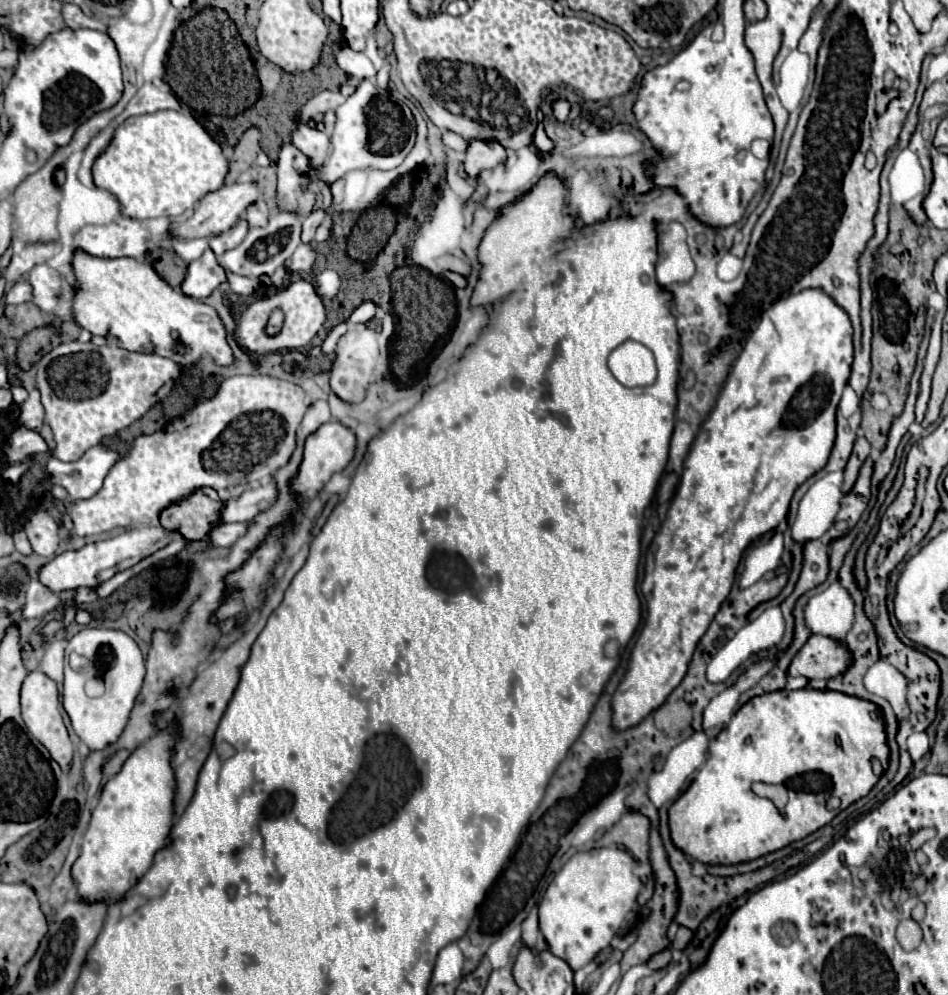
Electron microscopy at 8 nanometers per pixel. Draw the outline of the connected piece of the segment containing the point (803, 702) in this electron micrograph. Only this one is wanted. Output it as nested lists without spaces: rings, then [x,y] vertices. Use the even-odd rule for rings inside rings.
[[[817,689],[771,691],[747,701],[735,713],[733,721],[723,731],[717,731],[707,763],[697,769],[687,791],[669,807],[669,831],[675,847],[691,861],[701,861],[705,865],[737,865],[779,851],[827,825],[835,817],[835,813],[825,809],[825,797],[829,793],[835,793],[841,799],[841,809],[845,809],[853,801],[865,797],[879,781],[871,769],[871,757],[879,759],[883,769],[887,769],[889,749],[885,743],[883,719],[875,717],[875,711],[877,707],[873,703],[859,697]],[[753,781],[783,783],[789,787],[785,817],[777,811],[773,801],[757,797],[751,791]]]

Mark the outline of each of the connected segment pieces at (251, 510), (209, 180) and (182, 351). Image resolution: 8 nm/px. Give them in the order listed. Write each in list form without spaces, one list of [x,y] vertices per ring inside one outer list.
[[[265,483],[255,491],[245,491],[237,499],[221,497],[223,509],[219,515],[221,523],[239,523],[253,519],[259,511],[269,507],[275,501],[275,487],[273,483]]]
[[[157,111],[151,115],[129,117],[113,133],[109,149],[97,157],[93,163],[93,181],[99,189],[105,189],[117,197],[125,217],[133,219],[151,219],[151,217],[169,217],[177,219],[185,211],[191,211],[197,201],[209,191],[223,187],[227,175],[227,163],[221,153],[221,145],[211,139],[211,135],[191,117],[179,111]]]
[[[75,249],[71,271],[75,275],[71,299],[73,317],[93,335],[103,335],[111,345],[115,343],[129,351],[169,357],[183,367],[199,361],[203,353],[209,353],[217,365],[233,363],[233,353],[225,341],[225,327],[221,325],[217,311],[183,293],[175,293],[151,265],[131,257],[89,257],[89,253]]]

